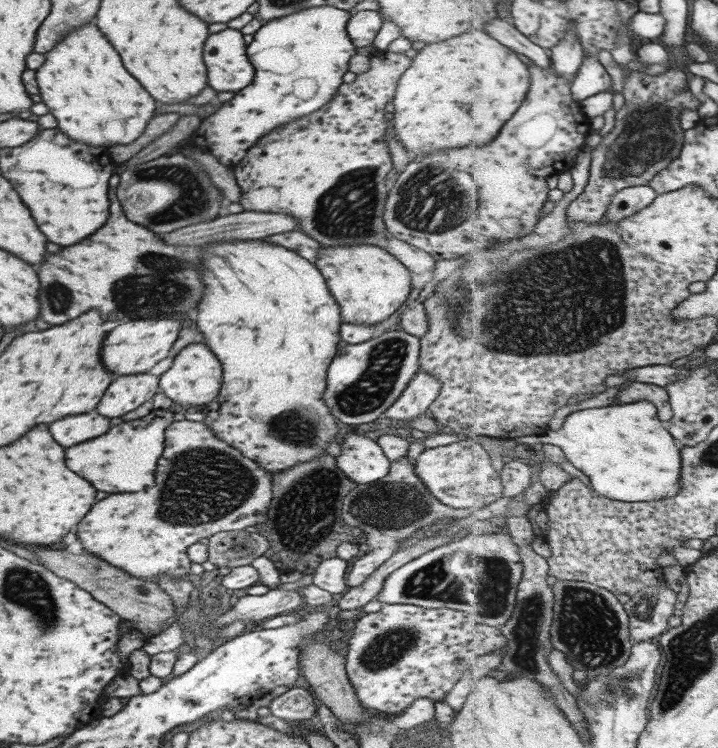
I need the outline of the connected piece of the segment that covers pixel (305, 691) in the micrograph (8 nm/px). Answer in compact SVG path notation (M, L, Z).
M304 684L287 689L281 696L271 701L271 715L289 722L311 720L317 715L318 701L310 694L310 689Z

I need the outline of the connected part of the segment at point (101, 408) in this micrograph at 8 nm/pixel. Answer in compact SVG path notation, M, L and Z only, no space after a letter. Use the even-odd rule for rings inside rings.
M149 373L119 376L107 386L94 410L108 419L121 417L150 400L157 386L158 376Z

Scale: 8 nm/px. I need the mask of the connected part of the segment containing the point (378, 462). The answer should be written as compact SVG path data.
M355 433L345 434L339 454L335 456L335 464L356 484L369 484L383 478L390 466L375 441Z

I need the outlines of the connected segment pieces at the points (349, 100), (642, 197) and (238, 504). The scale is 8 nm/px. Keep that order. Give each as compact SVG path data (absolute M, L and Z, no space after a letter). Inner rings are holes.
M385 50L384 53L373 54L369 68L356 74L351 83L339 84L337 96L333 94L321 110L299 118L293 126L285 126L285 130L275 130L273 134L261 138L257 146L251 146L249 154L245 154L247 158L233 168L235 182L241 190L239 204L243 210L287 214L297 220L298 230L305 232L321 247L369 244L384 249L389 234L382 215L390 183L385 181L385 175L392 169L386 142L390 122L385 120L384 108L387 102L393 100L398 78L410 62L411 59L404 53Z
M650 185L633 186L621 190L609 204L605 220L620 222L651 205L658 193Z
M186 419L173 421L169 426L165 428L164 431L164 446L161 452L161 456L157 459L157 464L155 468L155 486L145 490L145 492L133 492L133 494L111 494L103 500L99 500L97 504L91 506L89 514L85 514L85 518L81 518L81 522L77 524L77 538L81 540L83 544L83 549L87 554L93 554L101 560L105 560L107 564L115 566L115 568L121 569L123 572L127 572L129 576L133 578L139 578L139 580L149 580L153 582L155 576L171 576L171 578L181 578L185 574L189 573L190 561L187 558L186 550L191 544L198 543L201 538L209 538L217 532L225 532L230 530L242 530L245 526L255 526L256 524L261 524L265 522L265 512L269 508L269 502L271 502L271 475L267 474L265 470L245 458L239 450L233 450L229 444L225 444L223 440L217 438L213 432L209 431L206 425L202 424L201 421L188 421Z

